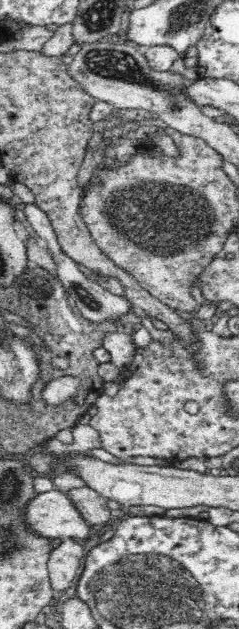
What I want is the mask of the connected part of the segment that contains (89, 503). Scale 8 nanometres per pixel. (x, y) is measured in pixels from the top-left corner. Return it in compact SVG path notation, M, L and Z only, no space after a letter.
M86 486L80 489L68 489L65 495L93 529L110 522L111 513L107 505L109 500L100 494L100 491Z

